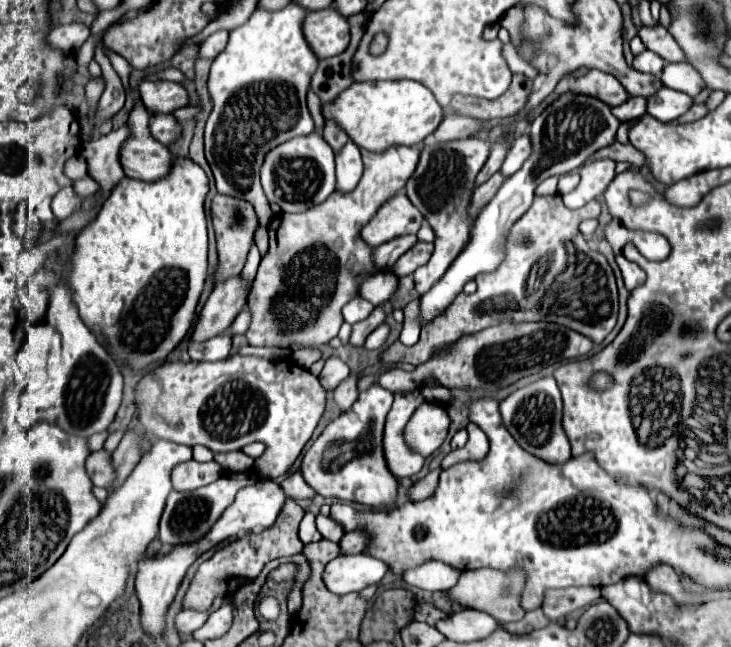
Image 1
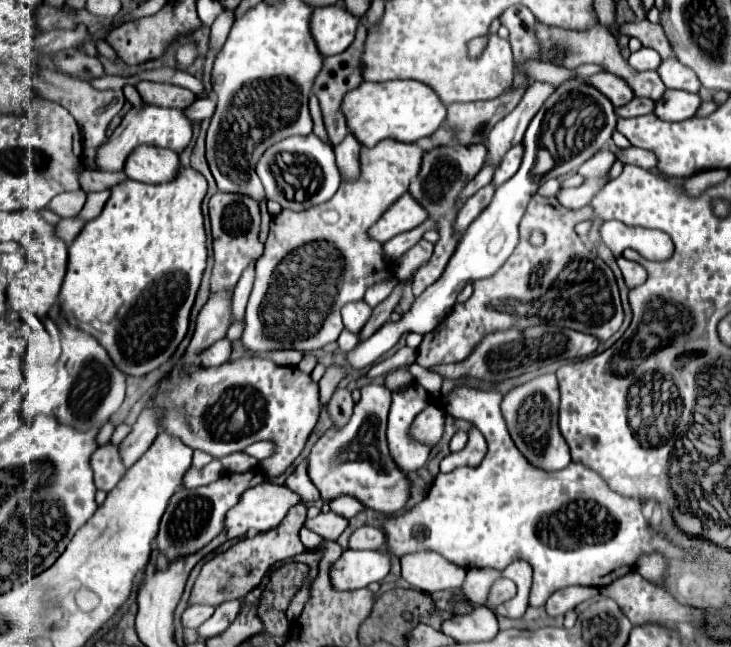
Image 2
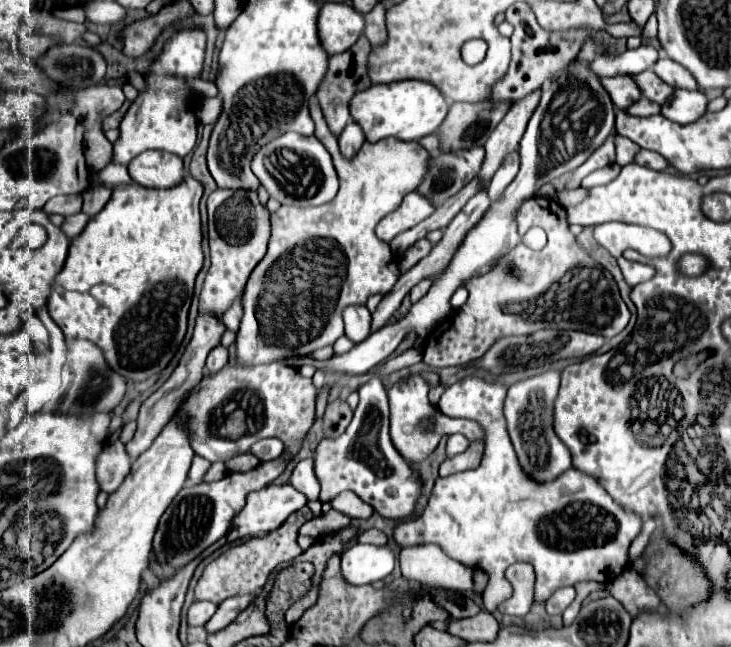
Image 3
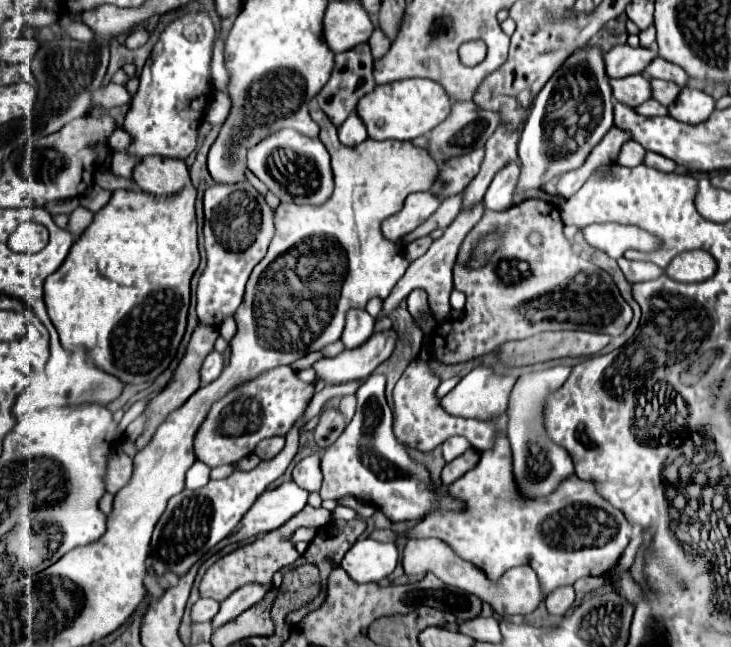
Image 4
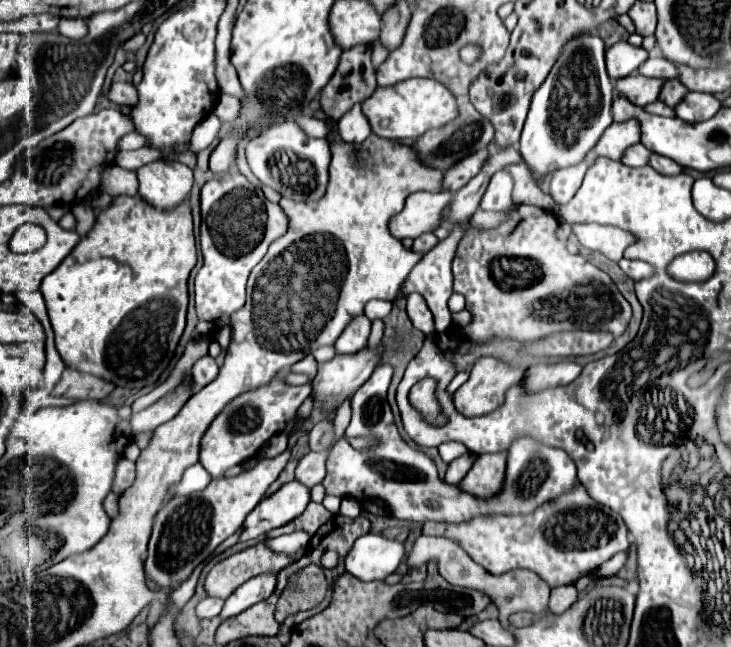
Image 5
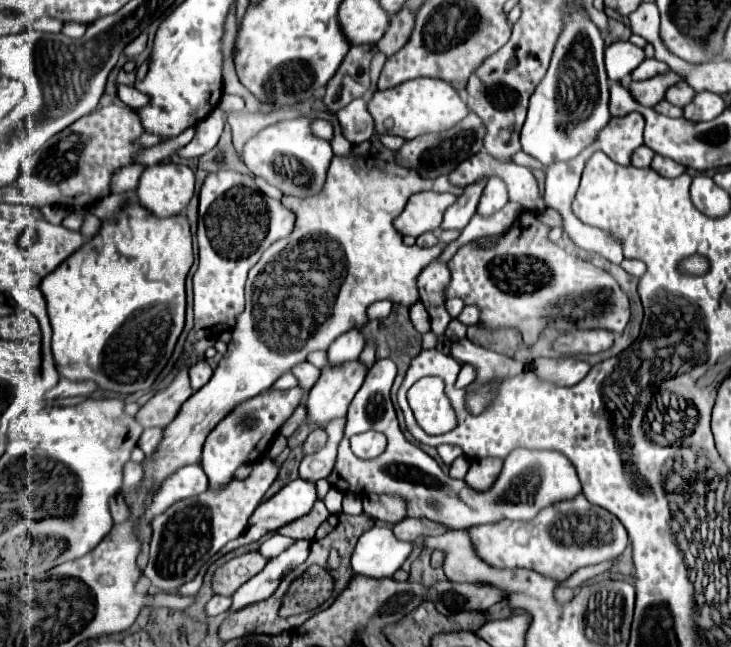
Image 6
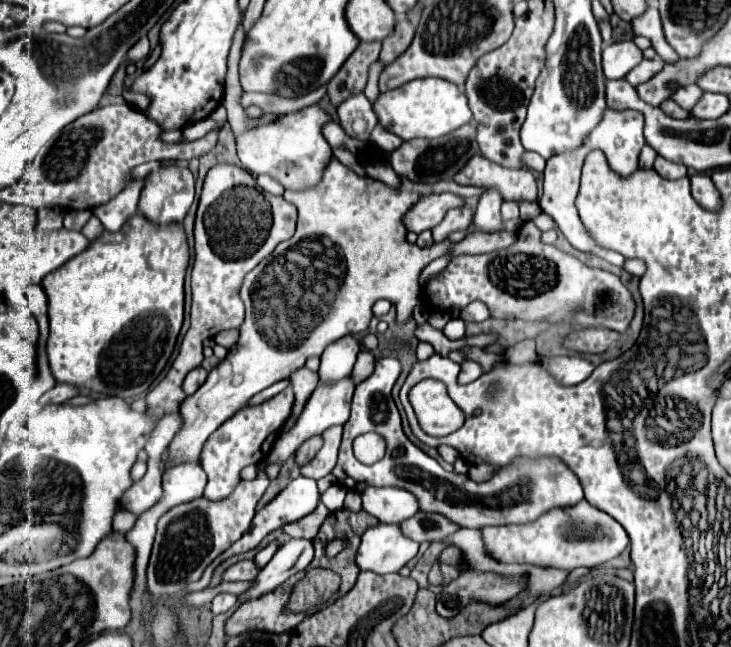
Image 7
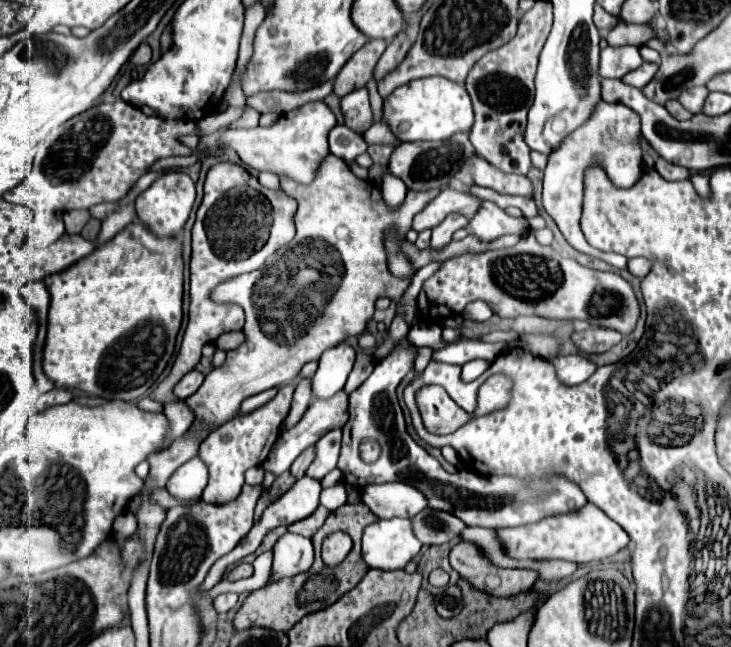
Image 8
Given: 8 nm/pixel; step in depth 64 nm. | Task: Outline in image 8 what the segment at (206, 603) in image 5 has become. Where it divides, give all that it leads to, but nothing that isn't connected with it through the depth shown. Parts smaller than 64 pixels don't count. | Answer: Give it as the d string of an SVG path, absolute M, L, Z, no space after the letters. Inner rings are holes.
M220 594L214 598L214 608L218 612L228 612L230 608L234 608L238 602L238 594Z

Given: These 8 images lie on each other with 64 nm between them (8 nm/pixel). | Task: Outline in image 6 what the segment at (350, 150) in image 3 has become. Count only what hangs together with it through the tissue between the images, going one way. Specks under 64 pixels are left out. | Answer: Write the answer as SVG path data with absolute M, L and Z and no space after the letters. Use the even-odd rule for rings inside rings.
M364 98L352 100L348 106L340 108L336 116L342 128L342 136L350 144L362 144L374 136L374 118L370 116Z

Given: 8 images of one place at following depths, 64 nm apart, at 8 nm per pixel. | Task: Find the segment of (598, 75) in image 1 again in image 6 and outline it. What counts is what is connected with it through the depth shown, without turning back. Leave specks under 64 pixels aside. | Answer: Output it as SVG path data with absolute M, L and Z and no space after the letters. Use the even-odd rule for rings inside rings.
M666 70L664 74L658 74L650 80L642 80L642 82L630 82L630 90L634 92L634 98L644 104L644 106L656 106L660 100L664 100L666 90L678 82L682 82L684 78L680 74L676 74L674 70Z

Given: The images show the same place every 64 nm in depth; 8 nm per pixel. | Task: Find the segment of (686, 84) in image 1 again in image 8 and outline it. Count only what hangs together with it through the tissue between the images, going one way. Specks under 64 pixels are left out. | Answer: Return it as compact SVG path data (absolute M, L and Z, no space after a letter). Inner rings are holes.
M644 62L642 68L628 72L628 74L622 78L622 82L628 84L628 86L634 86L634 88L644 88L644 86L654 78L656 70L658 70L658 64L648 64L648 62Z

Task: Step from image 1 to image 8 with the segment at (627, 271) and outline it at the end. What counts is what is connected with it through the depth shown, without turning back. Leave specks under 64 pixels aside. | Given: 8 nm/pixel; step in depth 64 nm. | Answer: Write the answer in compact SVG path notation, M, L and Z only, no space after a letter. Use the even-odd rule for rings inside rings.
M632 258L632 260L628 260L628 270L634 276L638 276L638 278L644 278L650 272L650 268L652 268L652 262L646 260L646 258Z

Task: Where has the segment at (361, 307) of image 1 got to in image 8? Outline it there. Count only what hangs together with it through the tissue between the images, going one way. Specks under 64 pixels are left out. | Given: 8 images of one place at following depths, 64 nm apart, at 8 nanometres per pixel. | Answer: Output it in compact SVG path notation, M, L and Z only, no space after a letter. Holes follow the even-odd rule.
M346 342L338 348L326 350L312 378L312 396L326 400L326 398L332 398L336 392L340 392L352 370L354 356L356 356L354 348Z

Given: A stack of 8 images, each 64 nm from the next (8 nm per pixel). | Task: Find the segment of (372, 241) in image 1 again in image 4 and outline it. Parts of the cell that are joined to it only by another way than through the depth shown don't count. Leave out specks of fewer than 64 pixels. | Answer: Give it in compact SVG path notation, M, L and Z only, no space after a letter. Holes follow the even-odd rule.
M432 192L410 194L404 202L402 212L384 220L382 234L394 242L402 240L406 234L410 234L420 224L424 224L438 210L440 204L442 204L442 198L438 198Z

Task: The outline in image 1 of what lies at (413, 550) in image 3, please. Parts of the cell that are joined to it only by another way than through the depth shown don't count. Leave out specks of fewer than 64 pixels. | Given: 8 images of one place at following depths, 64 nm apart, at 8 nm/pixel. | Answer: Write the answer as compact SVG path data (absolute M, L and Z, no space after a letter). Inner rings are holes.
M428 560L420 568L408 568L404 572L404 580L416 588L430 592L447 591L456 586L462 572L452 566L446 566L440 560Z

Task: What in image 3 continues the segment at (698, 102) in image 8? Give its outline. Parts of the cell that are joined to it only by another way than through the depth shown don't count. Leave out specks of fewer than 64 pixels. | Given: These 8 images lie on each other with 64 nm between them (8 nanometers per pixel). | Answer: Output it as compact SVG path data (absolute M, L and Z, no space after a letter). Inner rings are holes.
M646 70L634 78L638 80L638 84L642 84L642 92L646 92L644 98L648 98L648 100L664 104L674 94L674 88L670 84L658 80L658 76L654 76L654 72L650 72L650 70Z

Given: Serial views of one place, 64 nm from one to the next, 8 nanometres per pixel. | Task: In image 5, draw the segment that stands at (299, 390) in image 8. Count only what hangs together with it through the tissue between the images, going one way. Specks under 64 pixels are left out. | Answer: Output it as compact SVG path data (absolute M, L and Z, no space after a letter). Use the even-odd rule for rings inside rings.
M306 356L306 358L302 358L298 364L294 364L294 366L292 366L292 372L306 374L306 376L310 378L310 382L312 382L312 380L314 380L314 376L318 374L318 364L316 364L316 360L314 360L312 356Z

